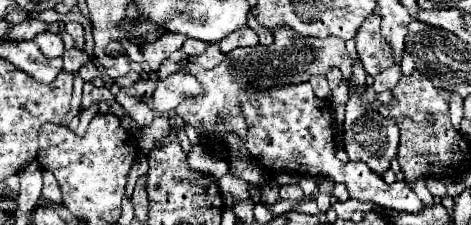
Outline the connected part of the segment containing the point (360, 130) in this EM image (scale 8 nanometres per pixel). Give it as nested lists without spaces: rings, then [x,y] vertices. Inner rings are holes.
[[[360,60],[352,62],[352,86],[350,98],[346,102],[346,120],[344,120],[344,150],[350,160],[362,160],[372,172],[382,176],[390,168],[390,160],[398,152],[398,124],[390,118],[384,118],[380,112],[366,108],[366,70]]]

